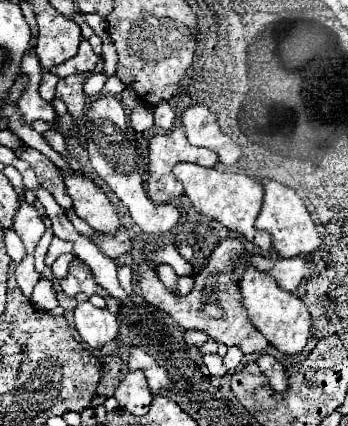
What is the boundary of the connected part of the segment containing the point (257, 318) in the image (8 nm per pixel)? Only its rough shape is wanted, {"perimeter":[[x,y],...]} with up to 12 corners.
{"perimeter":[[248,267],[250,323],[282,355],[302,353],[310,313],[294,293]]}

